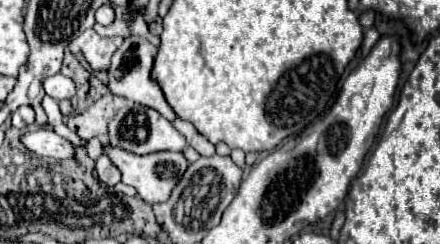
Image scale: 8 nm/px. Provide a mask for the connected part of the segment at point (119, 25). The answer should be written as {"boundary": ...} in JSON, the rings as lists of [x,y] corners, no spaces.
{"boundary":[[[115,19],[111,25],[106,27],[96,23],[93,28],[101,36],[122,36],[123,38],[130,36],[127,23],[122,19]]]}

